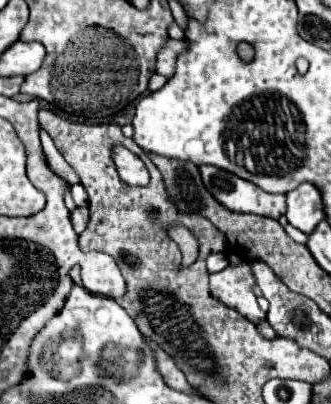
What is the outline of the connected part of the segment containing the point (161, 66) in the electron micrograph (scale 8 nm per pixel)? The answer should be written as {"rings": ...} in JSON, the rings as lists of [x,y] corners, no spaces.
{"rings":[[[168,38],[166,44],[160,48],[158,58],[156,58],[156,74],[172,78],[174,76],[174,68],[176,68],[176,56],[184,48],[186,48],[184,40],[172,40],[172,38]]]}

